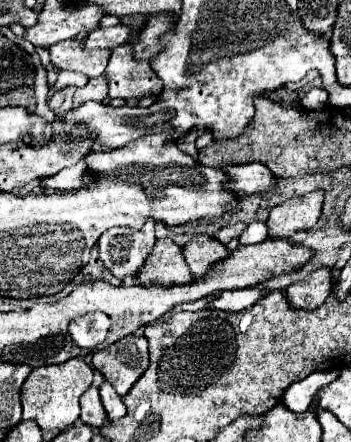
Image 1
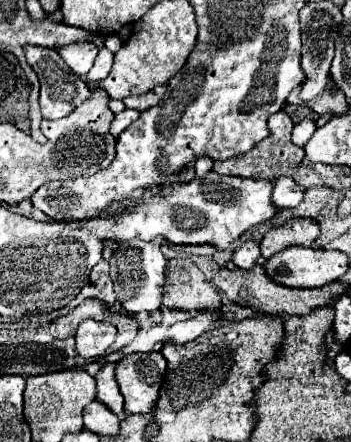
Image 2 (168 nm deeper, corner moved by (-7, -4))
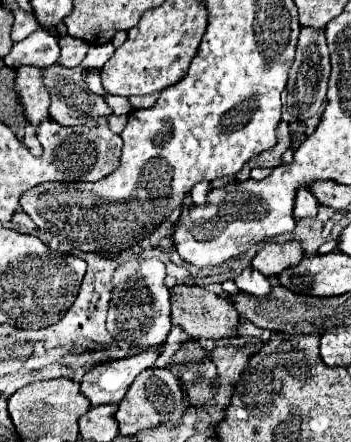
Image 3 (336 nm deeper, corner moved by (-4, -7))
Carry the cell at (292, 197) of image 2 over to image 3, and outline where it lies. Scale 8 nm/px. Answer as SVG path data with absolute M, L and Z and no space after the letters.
M299 188L297 190L297 200L295 200L295 208L293 208L293 216L295 218L309 218L317 214L317 206L319 202L315 200L315 196L307 190L307 188Z

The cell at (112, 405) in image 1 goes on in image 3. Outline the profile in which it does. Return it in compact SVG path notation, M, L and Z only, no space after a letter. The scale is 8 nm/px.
M161 348L153 352L141 352L141 356L127 356L111 362L97 362L81 380L81 392L93 406L119 404L127 394L137 372L155 364L161 356Z

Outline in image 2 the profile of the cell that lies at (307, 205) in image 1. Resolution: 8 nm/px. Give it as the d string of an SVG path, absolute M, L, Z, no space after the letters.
M296 219L282 227L270 229L264 235L264 239L260 241L262 257L270 259L272 255L276 255L292 245L310 247L318 239L318 233L320 233L320 225L316 225L314 221L308 221L308 219Z

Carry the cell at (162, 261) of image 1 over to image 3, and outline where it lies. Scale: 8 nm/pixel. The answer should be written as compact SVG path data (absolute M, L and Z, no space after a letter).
M177 284L171 288L171 324L181 326L191 338L229 338L235 336L239 322L239 314L233 308L231 300L225 296L217 296L201 286Z

